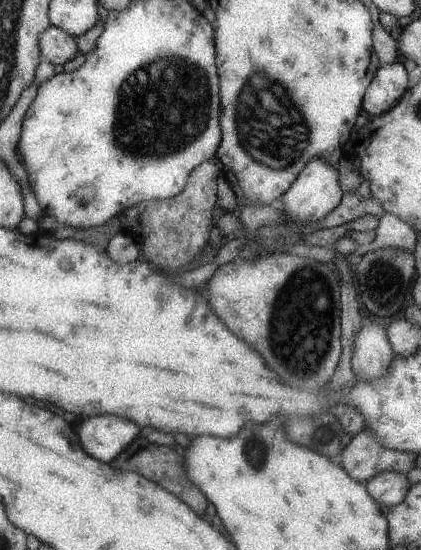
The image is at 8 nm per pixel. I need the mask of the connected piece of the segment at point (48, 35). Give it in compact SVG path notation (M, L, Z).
M48 25L38 38L39 50L42 58L46 59L53 65L64 65L66 61L70 61L77 53L76 43L71 35L67 35L54 27Z

